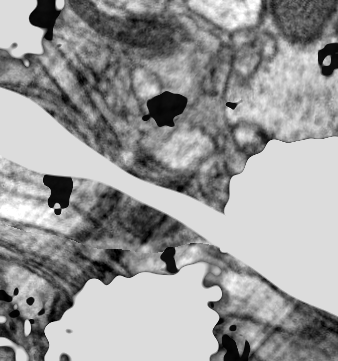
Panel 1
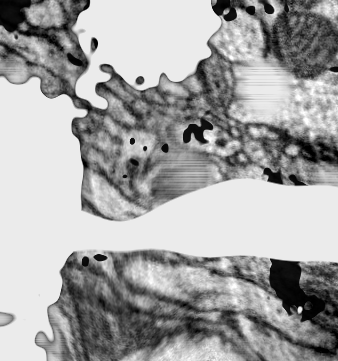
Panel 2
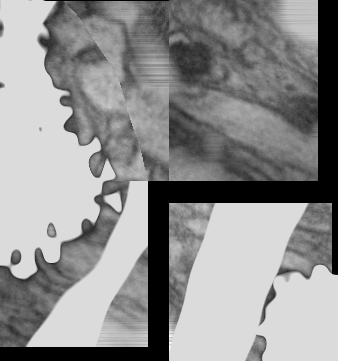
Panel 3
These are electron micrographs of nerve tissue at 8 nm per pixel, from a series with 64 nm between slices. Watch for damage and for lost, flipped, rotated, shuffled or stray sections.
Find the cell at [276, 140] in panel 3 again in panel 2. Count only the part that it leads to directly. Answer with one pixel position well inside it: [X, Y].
[229, 293]

